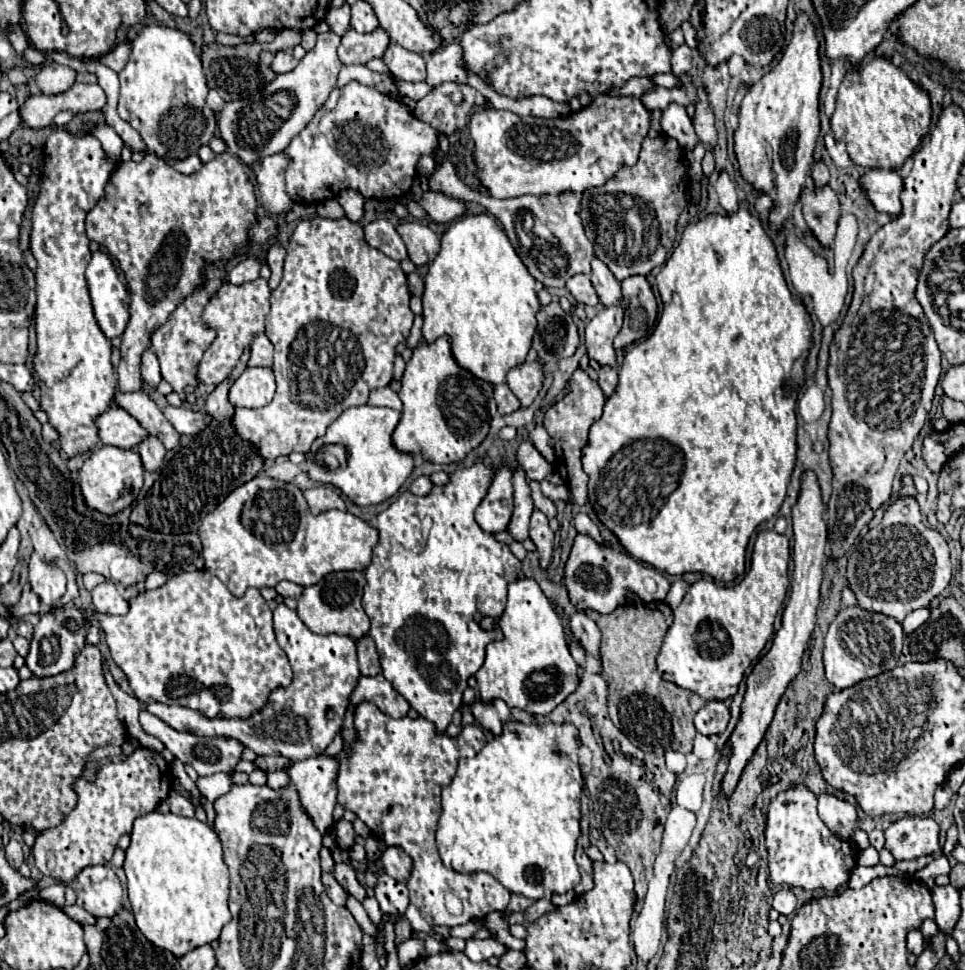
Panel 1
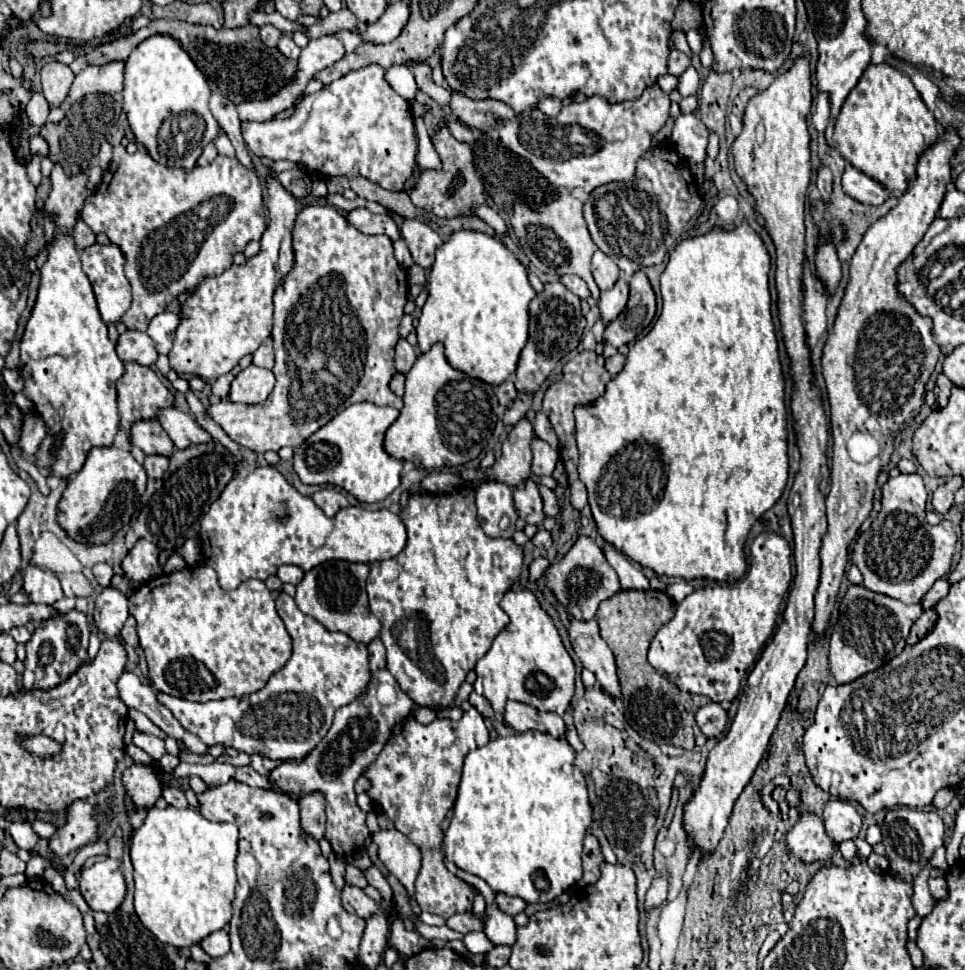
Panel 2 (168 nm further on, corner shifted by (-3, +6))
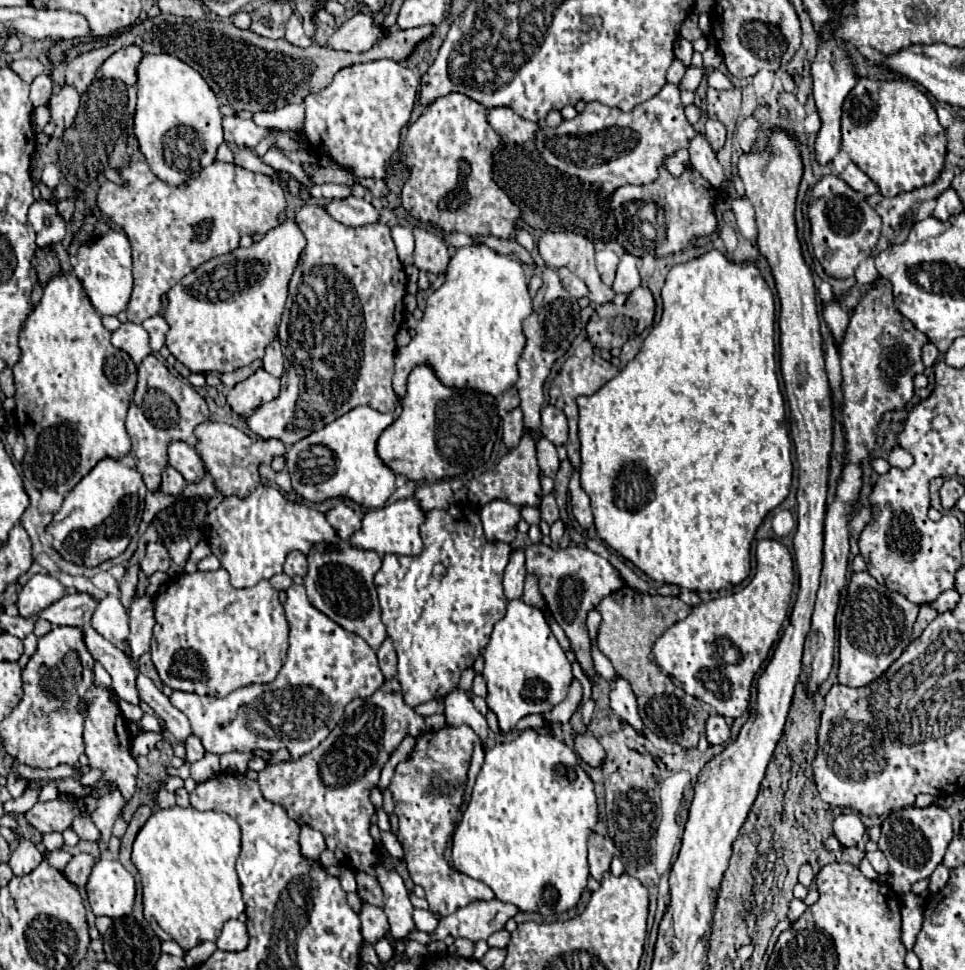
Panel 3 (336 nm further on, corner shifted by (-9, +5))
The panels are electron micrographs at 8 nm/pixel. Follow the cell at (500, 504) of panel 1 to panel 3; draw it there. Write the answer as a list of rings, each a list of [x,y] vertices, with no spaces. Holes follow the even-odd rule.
[[[491,500],[481,508],[481,522],[485,528],[485,536],[489,540],[511,544],[515,540],[519,520],[519,508],[509,504],[507,500]]]

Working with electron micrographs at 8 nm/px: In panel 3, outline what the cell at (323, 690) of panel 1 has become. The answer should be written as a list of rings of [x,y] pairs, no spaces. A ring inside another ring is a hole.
[[[293,584],[293,586],[287,590],[287,600],[285,600],[283,608],[285,608],[285,614],[287,614],[287,620],[289,620],[289,630],[291,630],[291,632],[289,632],[289,652],[287,652],[287,662],[283,664],[281,672],[277,674],[277,678],[275,678],[273,682],[269,682],[269,684],[247,686],[247,688],[243,688],[243,690],[235,690],[235,692],[227,694],[225,698],[197,696],[197,694],[189,694],[189,692],[173,692],[173,694],[171,694],[171,698],[169,698],[171,704],[173,704],[175,708],[179,708],[183,714],[187,714],[187,718],[189,718],[189,722],[191,722],[191,730],[193,730],[193,734],[195,734],[197,738],[201,738],[201,742],[203,742],[203,746],[205,746],[207,752],[213,752],[213,754],[225,754],[225,752],[233,752],[233,750],[237,750],[237,752],[265,750],[265,752],[271,752],[271,754],[275,756],[281,748],[287,748],[287,750],[291,752],[291,760],[299,760],[301,756],[305,756],[307,752],[311,752],[313,748],[317,748],[317,746],[331,734],[331,730],[333,730],[333,728],[337,726],[337,722],[341,720],[345,706],[347,706],[353,698],[367,698],[367,696],[371,696],[371,694],[385,682],[385,678],[383,678],[383,674],[381,674],[381,670],[379,670],[379,664],[377,664],[375,650],[373,650],[361,636],[343,630],[339,624],[335,624],[335,622],[329,620],[325,614],[321,614],[317,608],[313,608],[313,606],[307,602],[307,596],[305,596],[303,586]]]

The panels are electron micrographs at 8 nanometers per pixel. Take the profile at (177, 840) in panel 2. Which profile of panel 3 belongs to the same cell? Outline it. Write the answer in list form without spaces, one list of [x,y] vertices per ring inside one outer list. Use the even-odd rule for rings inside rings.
[[[171,806],[155,812],[147,824],[139,830],[133,842],[133,864],[141,874],[143,884],[143,906],[145,920],[161,940],[179,942],[181,948],[189,950],[201,942],[215,942],[227,920],[239,918],[245,910],[241,888],[235,872],[235,860],[241,852],[241,830],[237,822],[227,814],[199,812],[195,808]]]

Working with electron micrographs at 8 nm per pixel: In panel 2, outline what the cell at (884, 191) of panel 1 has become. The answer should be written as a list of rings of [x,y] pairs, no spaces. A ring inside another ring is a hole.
[[[851,163],[845,165],[843,191],[849,197],[853,197],[853,199],[857,199],[859,203],[865,203],[865,205],[881,205],[889,197],[887,189],[881,183],[867,177],[859,169],[855,169]]]

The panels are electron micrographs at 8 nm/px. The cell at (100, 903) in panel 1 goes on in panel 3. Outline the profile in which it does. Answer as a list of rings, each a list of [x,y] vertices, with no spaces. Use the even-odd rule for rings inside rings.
[[[101,858],[89,876],[87,896],[95,916],[121,918],[131,914],[135,880],[115,858]]]

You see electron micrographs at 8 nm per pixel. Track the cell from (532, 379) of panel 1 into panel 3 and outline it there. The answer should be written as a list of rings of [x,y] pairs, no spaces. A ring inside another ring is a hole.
[[[521,408],[511,410],[511,418],[503,420],[503,444],[515,448],[523,436],[523,414]]]

